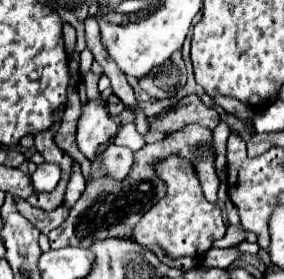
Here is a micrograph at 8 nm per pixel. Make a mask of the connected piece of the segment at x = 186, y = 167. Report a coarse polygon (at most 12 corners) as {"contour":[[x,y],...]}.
{"contour":[[154,162],[166,198],[134,228],[138,244],[202,258],[226,234],[190,162]]}

